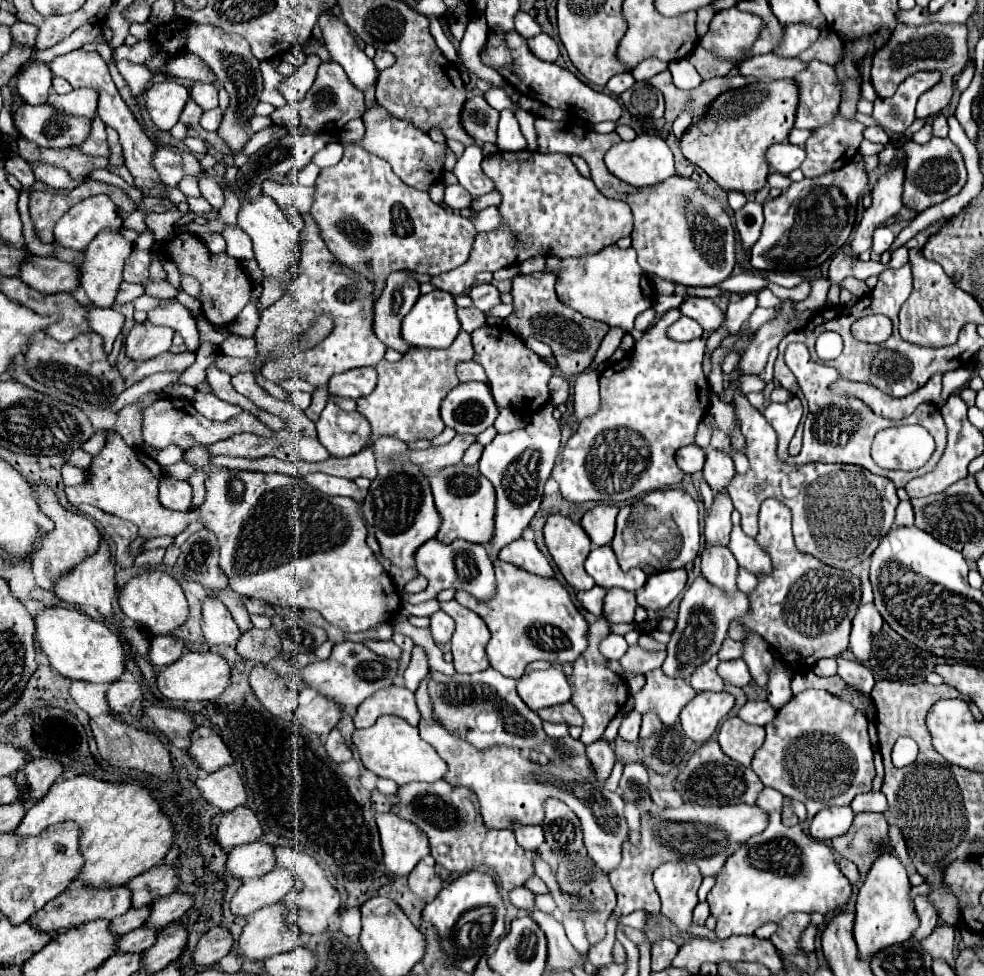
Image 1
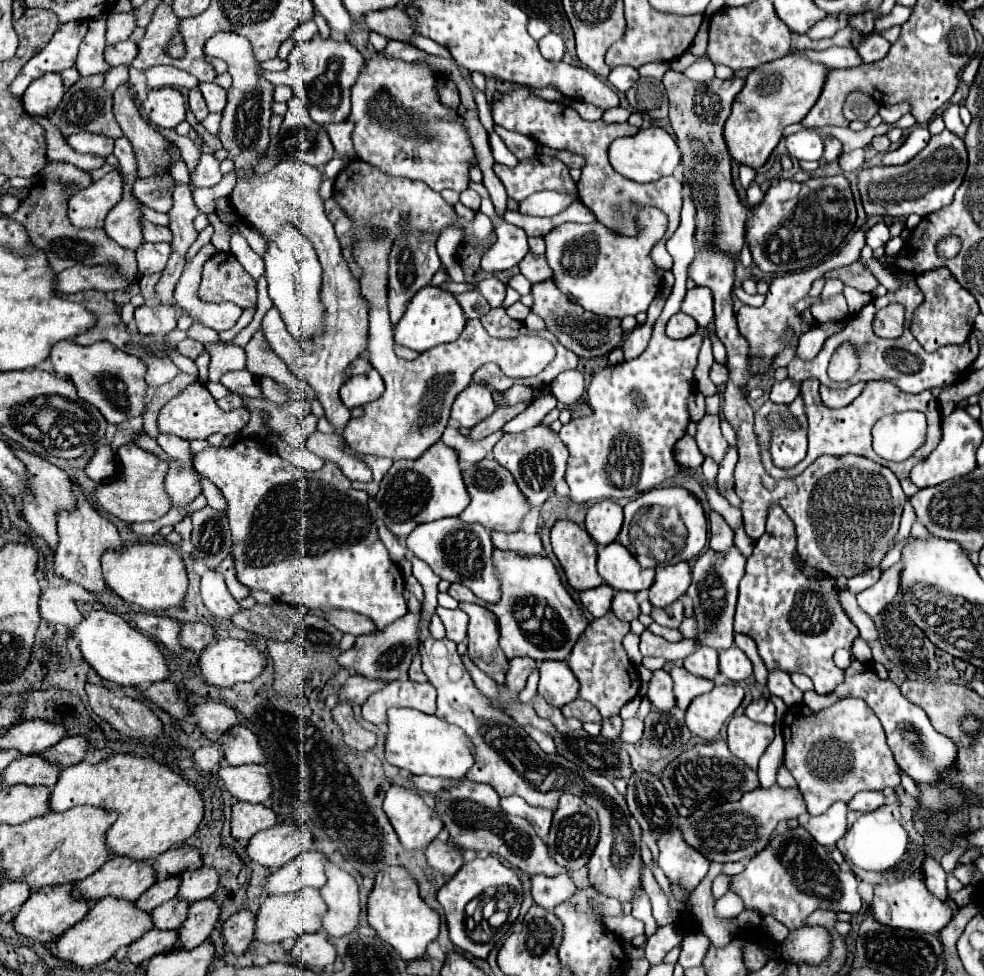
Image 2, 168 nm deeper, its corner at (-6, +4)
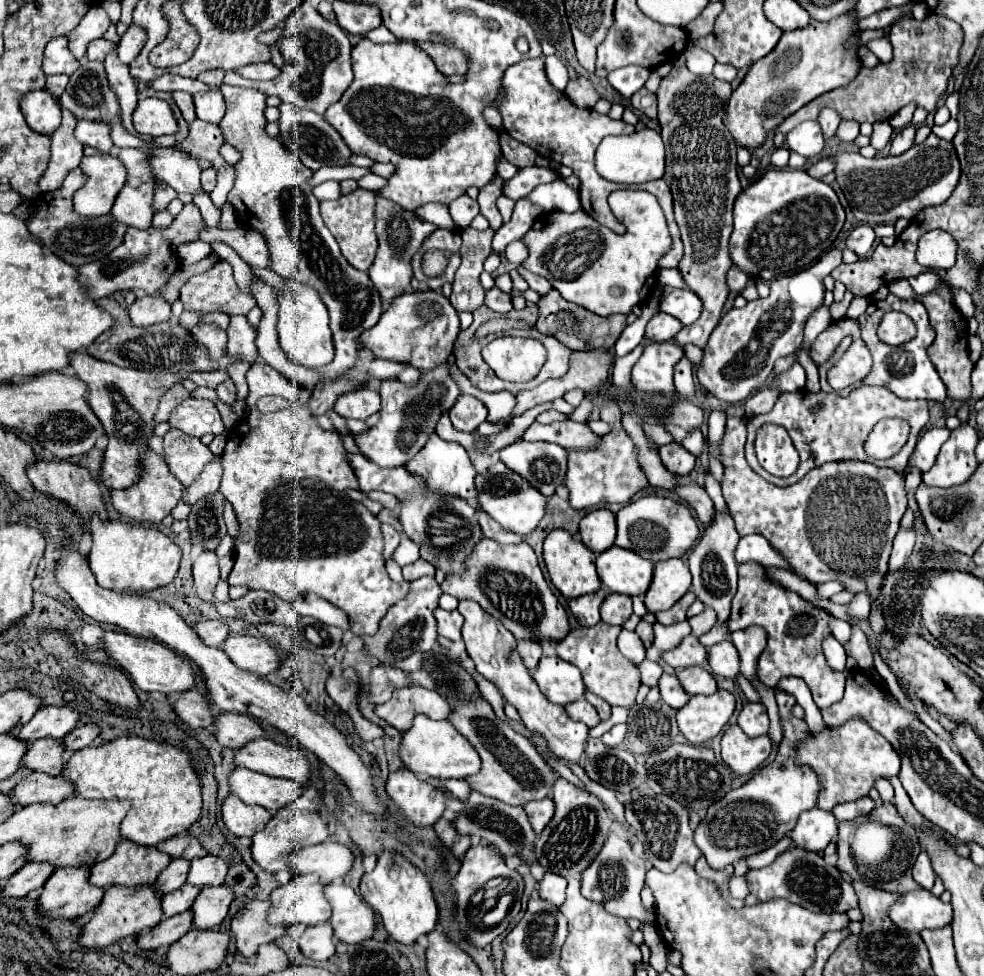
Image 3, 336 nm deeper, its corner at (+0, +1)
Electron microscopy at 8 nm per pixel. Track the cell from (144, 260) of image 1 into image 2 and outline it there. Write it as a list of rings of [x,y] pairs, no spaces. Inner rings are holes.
[[[144,242],[144,244],[136,250],[140,274],[162,272],[164,266],[166,266],[166,262],[168,262],[170,252],[172,252],[172,246],[170,246],[168,242],[160,242],[160,244]]]

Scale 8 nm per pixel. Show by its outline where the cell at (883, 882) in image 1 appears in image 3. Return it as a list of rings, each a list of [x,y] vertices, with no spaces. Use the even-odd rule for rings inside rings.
[[[926,889],[900,895],[900,901],[890,905],[888,917],[900,929],[920,933],[924,929],[942,929],[952,921],[952,905],[942,903]]]

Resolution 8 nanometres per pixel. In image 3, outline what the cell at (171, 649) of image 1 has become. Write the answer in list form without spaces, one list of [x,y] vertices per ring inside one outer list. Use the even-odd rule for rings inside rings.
[[[200,621],[192,625],[192,629],[200,639],[204,639],[204,645],[210,647],[220,647],[228,637],[228,625],[222,621]]]

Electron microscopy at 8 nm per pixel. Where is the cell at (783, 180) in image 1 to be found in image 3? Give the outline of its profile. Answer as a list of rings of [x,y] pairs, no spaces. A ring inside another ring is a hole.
[[[778,147],[772,153],[772,165],[776,165],[778,169],[786,169],[788,167],[788,155],[790,155],[790,151],[786,147]]]

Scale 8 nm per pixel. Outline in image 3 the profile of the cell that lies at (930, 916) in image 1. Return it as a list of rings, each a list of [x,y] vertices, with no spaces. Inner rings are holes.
[[[922,851],[912,867],[912,875],[914,875],[914,881],[924,887],[924,889],[932,889],[934,887],[934,881],[936,881],[936,873],[932,869],[932,859],[928,857],[926,851]]]

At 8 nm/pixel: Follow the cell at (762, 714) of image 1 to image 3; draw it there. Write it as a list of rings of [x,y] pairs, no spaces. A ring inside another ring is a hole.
[[[746,703],[738,715],[738,725],[748,737],[758,737],[768,731],[768,715],[762,703]]]

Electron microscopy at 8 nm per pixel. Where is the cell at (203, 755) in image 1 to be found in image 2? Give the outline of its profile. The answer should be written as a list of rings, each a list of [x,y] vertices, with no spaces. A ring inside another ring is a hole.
[[[236,726],[234,730],[230,730],[230,734],[226,734],[226,738],[222,738],[222,750],[230,766],[266,764],[268,760],[256,734],[252,734],[244,726]]]

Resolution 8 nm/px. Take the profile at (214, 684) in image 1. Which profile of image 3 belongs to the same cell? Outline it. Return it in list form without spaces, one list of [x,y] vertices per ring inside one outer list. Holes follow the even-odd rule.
[[[242,633],[230,635],[224,641],[222,649],[240,671],[252,671],[260,677],[276,671],[280,663],[276,649],[262,637],[252,637]]]

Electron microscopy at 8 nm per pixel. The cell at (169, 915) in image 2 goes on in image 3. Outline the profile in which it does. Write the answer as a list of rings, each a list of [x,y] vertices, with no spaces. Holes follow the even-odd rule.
[[[184,883],[180,889],[168,893],[166,897],[162,897],[162,911],[166,917],[174,917],[180,915],[184,911],[188,911],[192,907],[192,901],[198,897],[200,889],[194,885]]]

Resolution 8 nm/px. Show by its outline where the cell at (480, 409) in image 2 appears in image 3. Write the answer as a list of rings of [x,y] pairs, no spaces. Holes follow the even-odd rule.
[[[458,395],[454,407],[448,411],[450,413],[450,421],[458,431],[470,431],[474,433],[476,427],[486,421],[486,407],[480,399],[472,397],[472,395]]]

